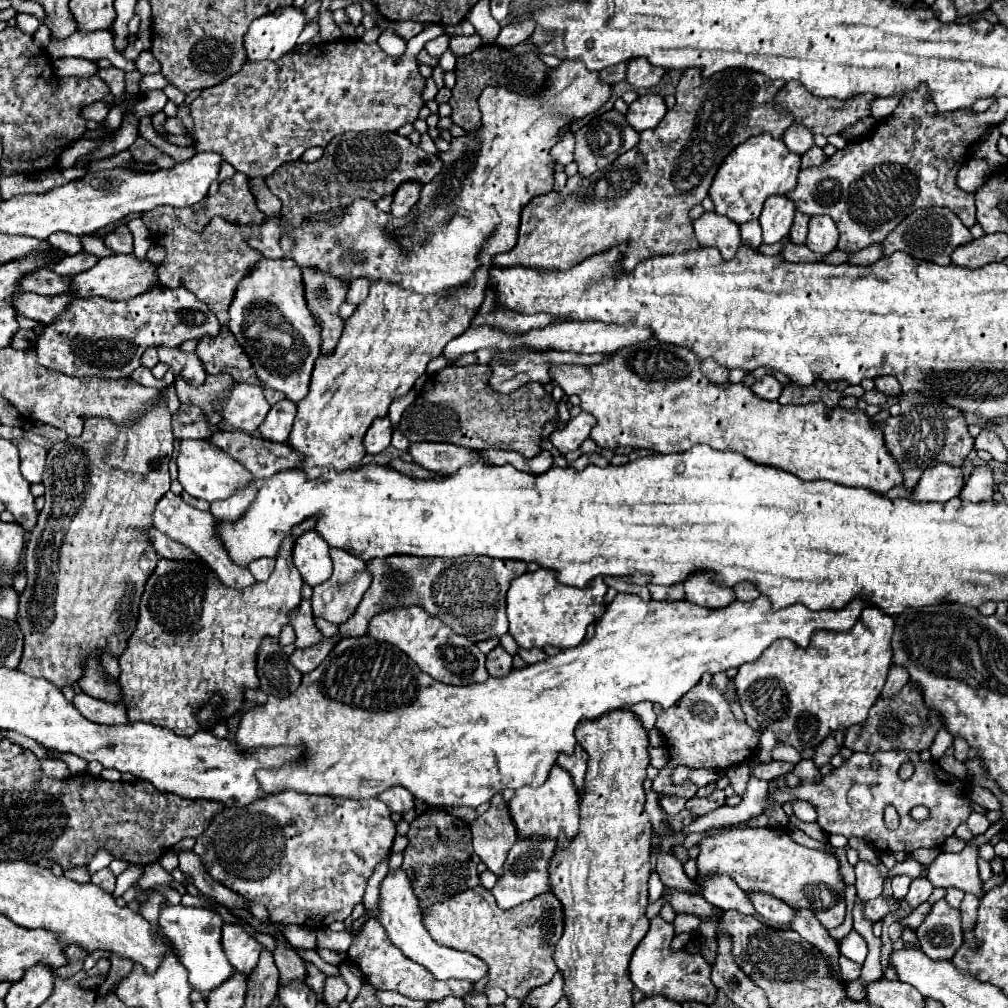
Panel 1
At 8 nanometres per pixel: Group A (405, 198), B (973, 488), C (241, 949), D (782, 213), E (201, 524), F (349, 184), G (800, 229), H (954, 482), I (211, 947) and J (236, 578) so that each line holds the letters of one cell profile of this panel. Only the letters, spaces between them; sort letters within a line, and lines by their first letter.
A
B
C
D
E J
F
G
H
I

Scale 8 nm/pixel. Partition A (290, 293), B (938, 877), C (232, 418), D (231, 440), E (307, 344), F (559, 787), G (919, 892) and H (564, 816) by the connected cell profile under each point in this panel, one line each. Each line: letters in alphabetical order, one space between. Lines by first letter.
A E
B
C
D
F H
G

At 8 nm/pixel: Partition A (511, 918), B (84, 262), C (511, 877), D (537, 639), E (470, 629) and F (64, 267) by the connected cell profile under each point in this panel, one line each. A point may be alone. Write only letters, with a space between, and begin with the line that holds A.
A
B F
C
D
E

